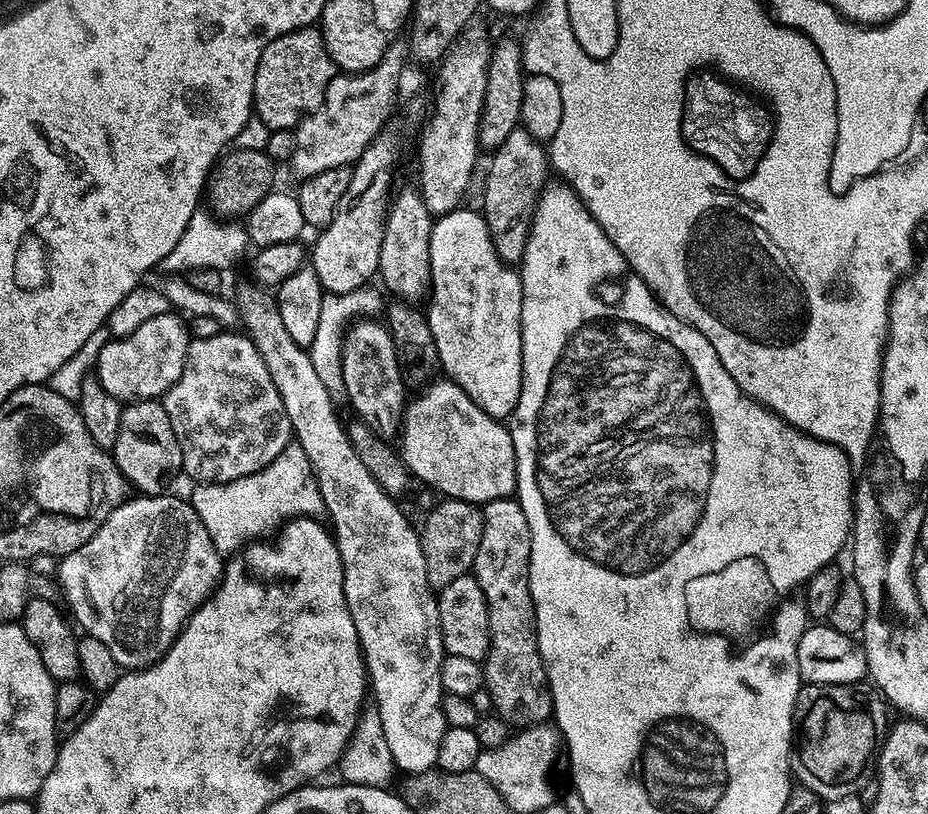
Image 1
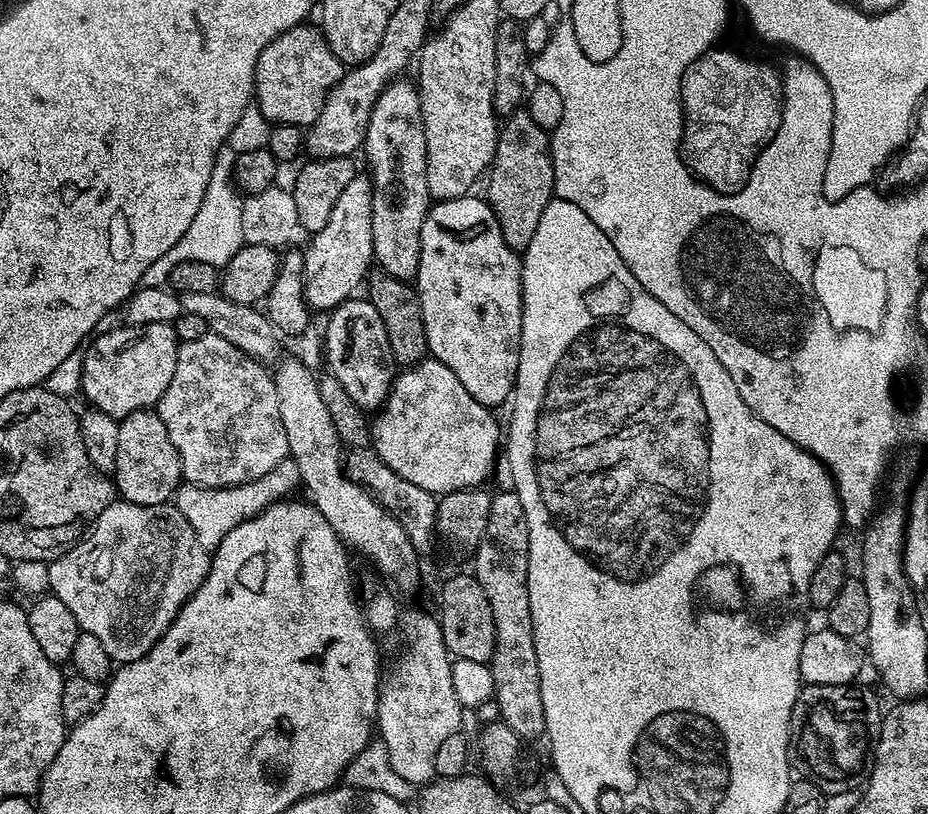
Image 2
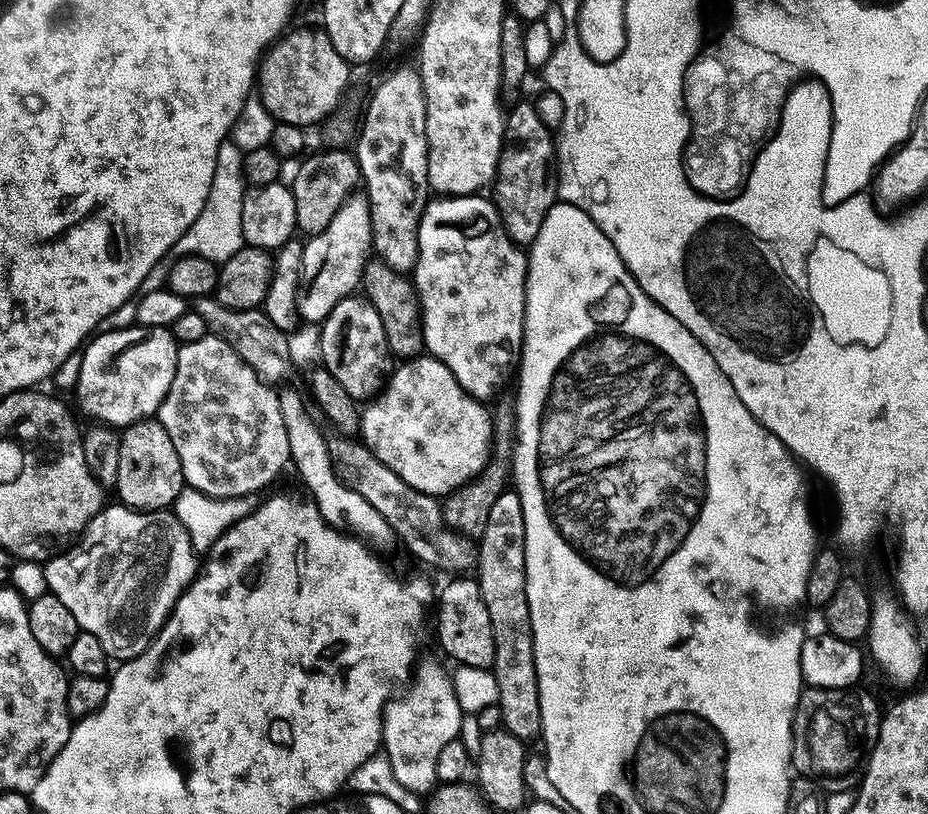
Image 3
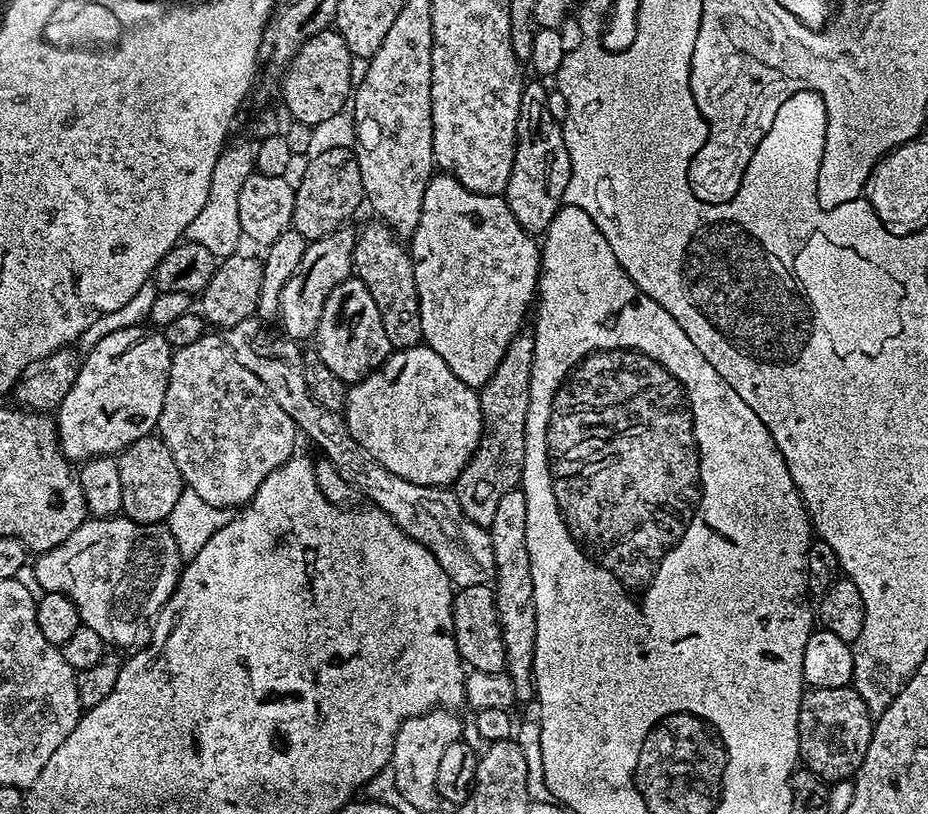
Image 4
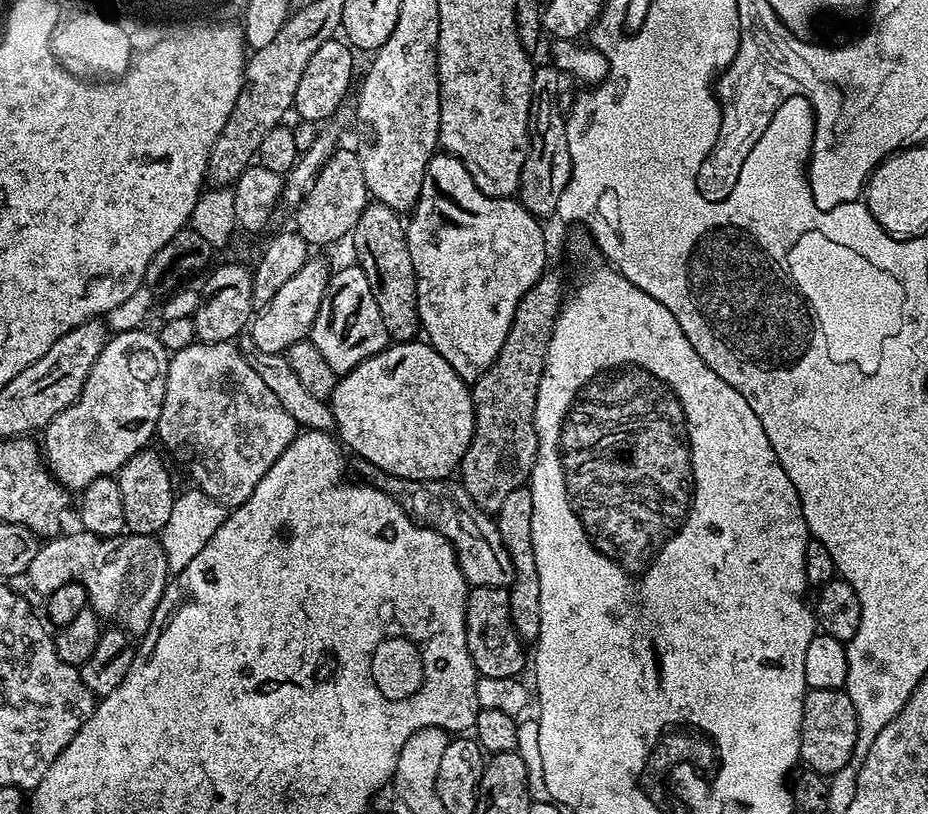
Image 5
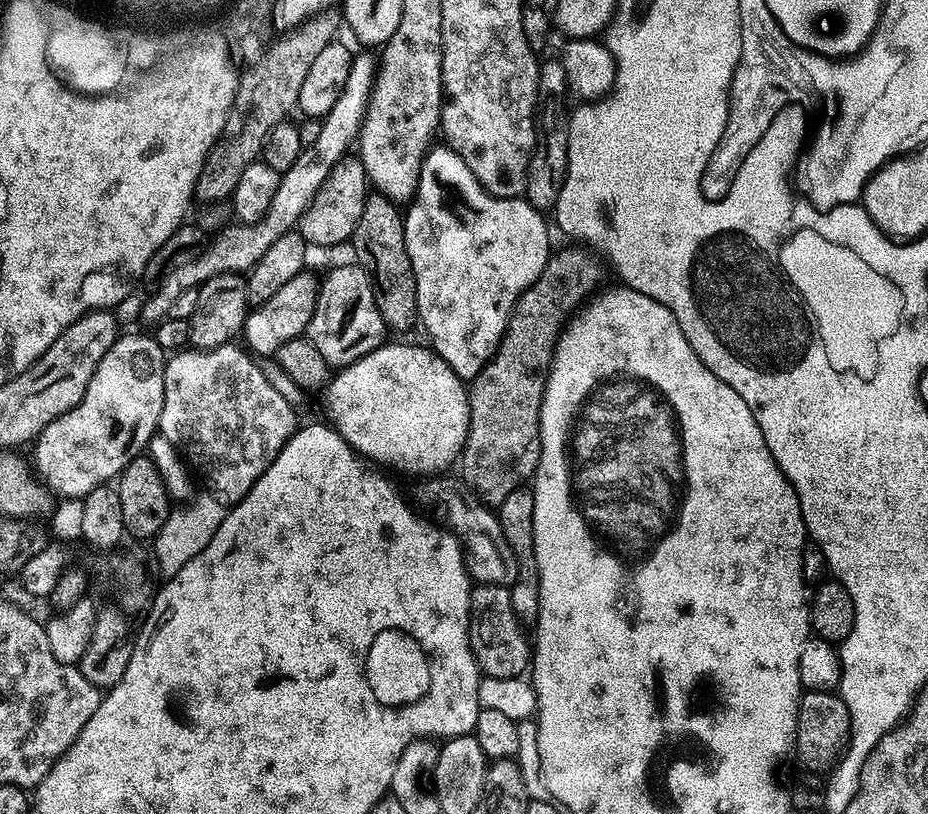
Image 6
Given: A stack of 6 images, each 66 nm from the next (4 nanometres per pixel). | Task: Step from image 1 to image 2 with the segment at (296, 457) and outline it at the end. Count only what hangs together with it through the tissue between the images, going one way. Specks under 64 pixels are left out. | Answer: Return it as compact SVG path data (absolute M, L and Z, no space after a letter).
M285 462L270 474L258 478L249 484L243 484L237 488L200 488L197 484L181 483L177 488L174 503L178 510L190 522L190 528L194 530L194 538L198 538L198 546L205 550L214 550L242 522L259 515L271 506L289 495L292 487L297 487L298 477L296 466L291 462Z

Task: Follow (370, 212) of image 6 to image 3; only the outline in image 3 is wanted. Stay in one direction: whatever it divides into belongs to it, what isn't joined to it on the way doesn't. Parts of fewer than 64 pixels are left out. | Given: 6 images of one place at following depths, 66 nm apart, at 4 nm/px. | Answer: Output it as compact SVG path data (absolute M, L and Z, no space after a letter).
M379 258L369 259L364 265L362 292L378 310L382 318L382 330L386 330L388 351L396 358L411 358L421 355L424 346L424 316L420 312L420 295L416 293L415 283L405 273L394 270Z

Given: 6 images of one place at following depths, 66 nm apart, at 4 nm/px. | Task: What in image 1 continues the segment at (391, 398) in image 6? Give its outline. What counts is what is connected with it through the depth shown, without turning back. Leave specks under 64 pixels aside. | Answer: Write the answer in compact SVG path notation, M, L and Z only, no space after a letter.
M436 378L423 385L416 397L407 401L402 427L398 433L398 455L411 475L437 488L441 497L465 500L481 506L491 500L507 500L516 491L516 459L511 431L501 421L486 414L475 402L447 378Z

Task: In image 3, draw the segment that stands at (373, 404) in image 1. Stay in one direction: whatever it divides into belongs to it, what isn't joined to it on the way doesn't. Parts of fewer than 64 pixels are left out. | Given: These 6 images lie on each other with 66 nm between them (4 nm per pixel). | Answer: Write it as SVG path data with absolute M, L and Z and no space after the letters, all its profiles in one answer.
M353 294L345 297L330 310L330 314L324 323L319 325L320 332L320 356L322 366L338 380L339 385L350 394L357 402L367 401L374 396L386 383L386 377L390 372L390 353L386 342L386 330L382 330L382 318L378 318L378 310L363 295Z

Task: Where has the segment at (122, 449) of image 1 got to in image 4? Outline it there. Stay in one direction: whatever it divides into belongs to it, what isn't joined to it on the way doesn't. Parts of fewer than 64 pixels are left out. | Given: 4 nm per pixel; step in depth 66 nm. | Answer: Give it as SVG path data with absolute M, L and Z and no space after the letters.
M156 434L143 436L119 453L118 459L122 474L123 515L139 524L167 521L170 510L174 510L178 498L186 491L186 485L166 442Z

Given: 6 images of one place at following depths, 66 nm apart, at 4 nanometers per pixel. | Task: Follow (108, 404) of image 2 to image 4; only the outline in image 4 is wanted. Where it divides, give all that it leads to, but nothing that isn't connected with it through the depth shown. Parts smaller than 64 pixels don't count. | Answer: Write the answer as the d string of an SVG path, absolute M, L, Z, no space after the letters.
M144 326L118 329L107 334L83 357L78 378L58 409L60 449L70 462L85 462L93 460L95 456L119 454L138 442L138 438L153 435L159 425L174 350L166 342L163 331L147 332L146 329Z

